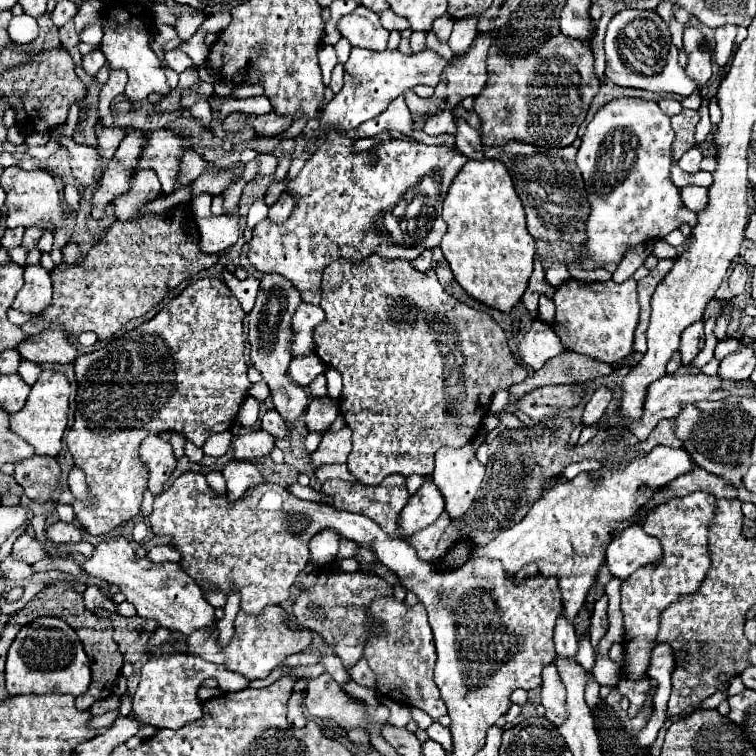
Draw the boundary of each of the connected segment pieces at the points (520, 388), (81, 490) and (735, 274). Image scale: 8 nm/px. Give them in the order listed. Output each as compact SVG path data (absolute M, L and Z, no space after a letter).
M566 351L562 355L548 359L546 365L538 373L534 373L534 377L528 377L522 383L510 385L510 395L514 401L536 387L570 385L570 383L578 383L578 381L586 381L586 379L596 379L600 375L608 375L612 371L614 371L612 365L594 361L594 359L574 353L574 351Z
M76 467L72 469L72 473L68 477L68 485L70 485L72 495L78 499L84 498L85 495L90 495L90 489L88 489L88 485L84 481L84 473L80 469L76 469Z
M736 263L734 269L732 269L732 275L728 279L730 283L730 289L732 289L732 295L740 295L744 291L744 285L746 285L746 279L748 279L748 271L746 271L746 265L744 263Z

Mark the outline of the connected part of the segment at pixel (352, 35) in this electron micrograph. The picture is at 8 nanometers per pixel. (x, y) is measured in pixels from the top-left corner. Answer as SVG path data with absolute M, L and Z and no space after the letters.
M358 5L350 15L340 17L338 31L354 47L364 47L370 51L384 51L388 47L388 31L382 29L378 15Z

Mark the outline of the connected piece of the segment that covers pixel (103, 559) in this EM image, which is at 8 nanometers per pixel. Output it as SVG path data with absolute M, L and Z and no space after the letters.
M124 535L102 539L90 557L80 563L82 569L102 581L114 583L126 595L126 599L136 607L140 617L154 619L160 627L168 631L180 631L190 635L196 629L210 629L216 625L214 607L206 601L202 589L190 581L190 577L176 563L150 563L148 559L138 559L132 551L130 541Z

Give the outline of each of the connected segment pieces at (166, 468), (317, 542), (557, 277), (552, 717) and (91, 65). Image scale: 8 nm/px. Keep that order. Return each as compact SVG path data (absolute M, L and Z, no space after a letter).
M148 435L140 445L140 457L148 467L148 489L154 495L162 493L162 485L176 467L176 457L170 443L160 439L158 435Z
M324 529L310 541L310 563L314 567L324 567L332 565L336 561L338 553L338 531L334 529Z
M554 263L547 269L545 278L549 284L558 288L560 285L568 281L571 276L566 265Z
M554 663L544 665L542 669L542 685L540 685L540 703L546 709L546 719L550 723L554 723L556 727L564 721L564 699L566 699L566 691L564 685L558 677L558 671L554 667Z
M96 49L96 51L92 51L92 53L88 53L88 55L82 57L82 67L84 67L84 71L90 77L94 77L104 67L104 63L106 63L106 59L104 59L104 55L102 55L100 49Z

